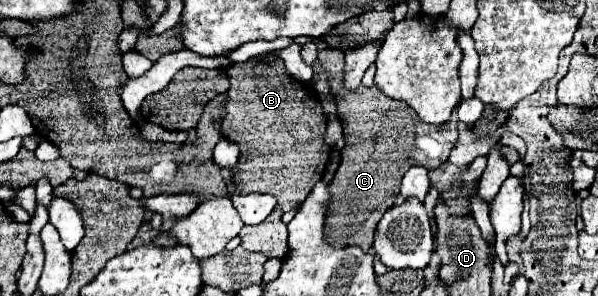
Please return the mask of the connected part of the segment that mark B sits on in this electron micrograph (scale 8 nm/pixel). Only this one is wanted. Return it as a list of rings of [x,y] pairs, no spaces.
[[[274,57],[270,61],[250,59],[246,63],[236,63],[226,69],[226,75],[230,79],[228,89],[228,103],[226,103],[226,117],[222,121],[222,137],[230,143],[236,143],[240,147],[238,163],[234,165],[234,181],[240,189],[240,193],[270,193],[278,199],[276,209],[282,213],[298,207],[314,183],[318,183],[324,177],[324,169],[330,157],[330,145],[324,143],[326,133],[326,117],[316,105],[316,91],[304,89],[306,85],[292,79],[286,69],[284,61],[280,57]]]

